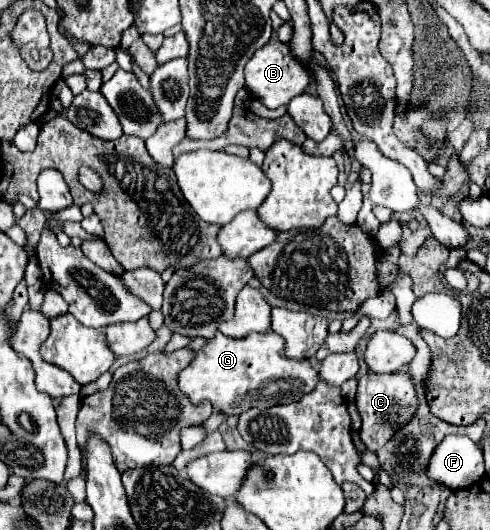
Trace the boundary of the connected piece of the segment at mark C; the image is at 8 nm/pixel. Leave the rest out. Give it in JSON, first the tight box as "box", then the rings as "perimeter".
{"box":[356,372,418,452],"perimeter":[[[368,372],[358,380],[358,392],[356,392],[356,406],[362,416],[362,428],[360,428],[360,440],[366,444],[368,450],[376,452],[390,440],[390,436],[414,416],[414,410],[418,410],[418,400],[414,386],[410,382],[410,376],[406,372],[396,374],[374,374]]]}

